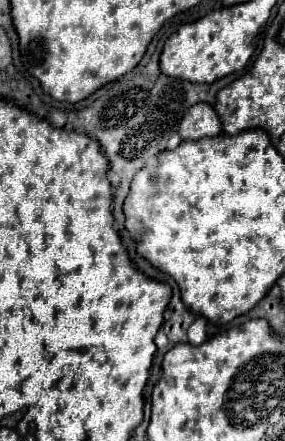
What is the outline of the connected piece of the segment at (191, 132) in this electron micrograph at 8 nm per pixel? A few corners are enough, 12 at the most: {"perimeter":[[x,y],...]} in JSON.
{"perimeter":[[210,104],[190,106],[178,122],[182,140],[218,136],[220,118]]}

